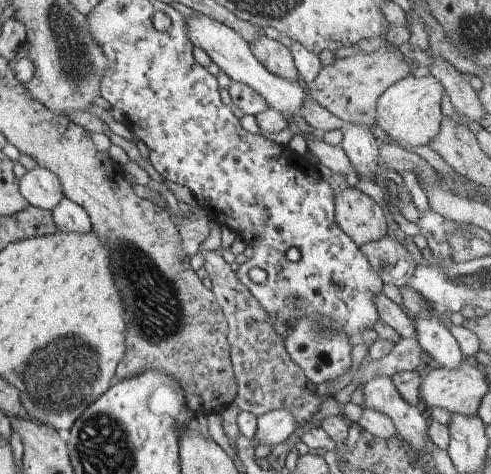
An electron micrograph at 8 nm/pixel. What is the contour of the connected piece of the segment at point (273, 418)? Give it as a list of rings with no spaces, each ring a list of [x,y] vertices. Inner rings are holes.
[[[271,411],[258,417],[256,438],[261,444],[273,447],[284,442],[297,427],[289,412]]]

